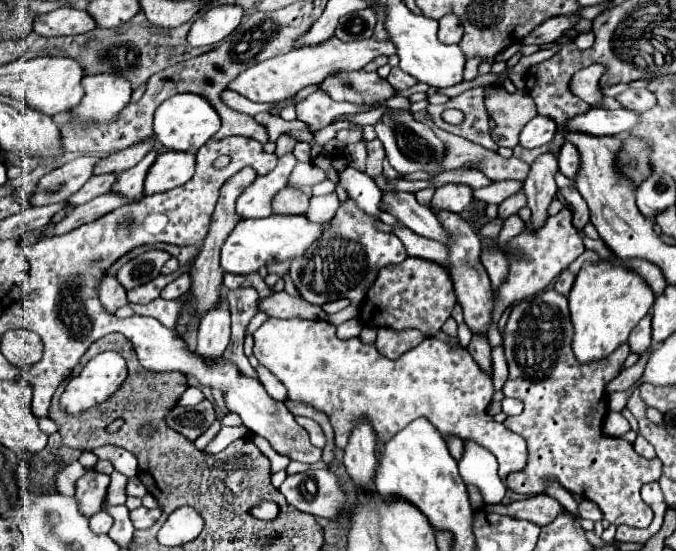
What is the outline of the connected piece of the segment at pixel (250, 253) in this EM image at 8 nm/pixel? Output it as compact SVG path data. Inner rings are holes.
M270 215L264 219L242 219L228 239L222 245L220 251L220 267L226 273L236 273L236 275L248 275L258 271L262 265L270 265L274 261L286 261L292 257L302 255L302 249L306 245L314 243L318 235L322 233L326 225L318 225L308 221L304 215L298 217L284 217L284 215Z

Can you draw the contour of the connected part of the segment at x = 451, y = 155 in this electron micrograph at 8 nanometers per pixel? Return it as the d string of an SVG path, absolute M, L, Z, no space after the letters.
M426 110L414 113L414 118L432 127L442 141L446 141L446 161L442 161L444 169L458 169L458 167L470 167L482 171L488 179L492 181L502 181L502 179L516 179L524 181L526 179L526 163L510 157L504 159L494 151L484 149L482 145L476 145L464 137L450 135L438 127L434 127L431 119L426 119Z

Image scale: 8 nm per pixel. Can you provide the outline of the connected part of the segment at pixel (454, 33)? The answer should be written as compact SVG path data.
M448 13L444 15L440 21L438 21L438 39L446 45L450 43L460 43L462 35L464 35L464 27L462 27L462 21L458 15L454 13Z

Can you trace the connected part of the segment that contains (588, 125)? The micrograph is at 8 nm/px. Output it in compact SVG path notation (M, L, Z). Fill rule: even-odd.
M590 109L586 113L580 113L568 119L564 123L564 131L556 131L552 141L554 143L552 153L558 155L560 147L566 143L566 133L586 133L594 137L604 137L604 135L624 133L636 123L638 123L638 113L630 113L628 109L616 109L616 111Z

